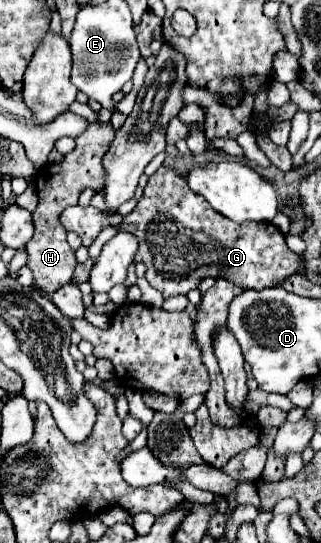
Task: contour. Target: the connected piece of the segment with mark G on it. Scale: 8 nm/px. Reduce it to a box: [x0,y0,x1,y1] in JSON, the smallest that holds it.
[61,166,299,298]

